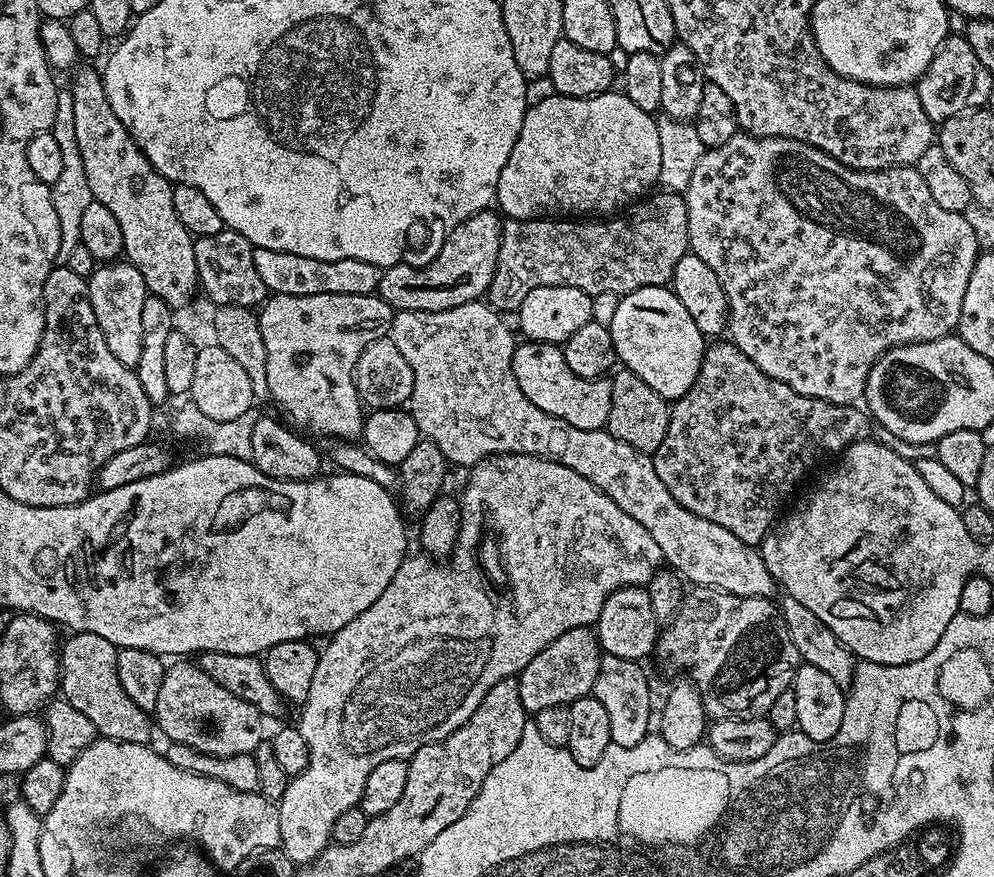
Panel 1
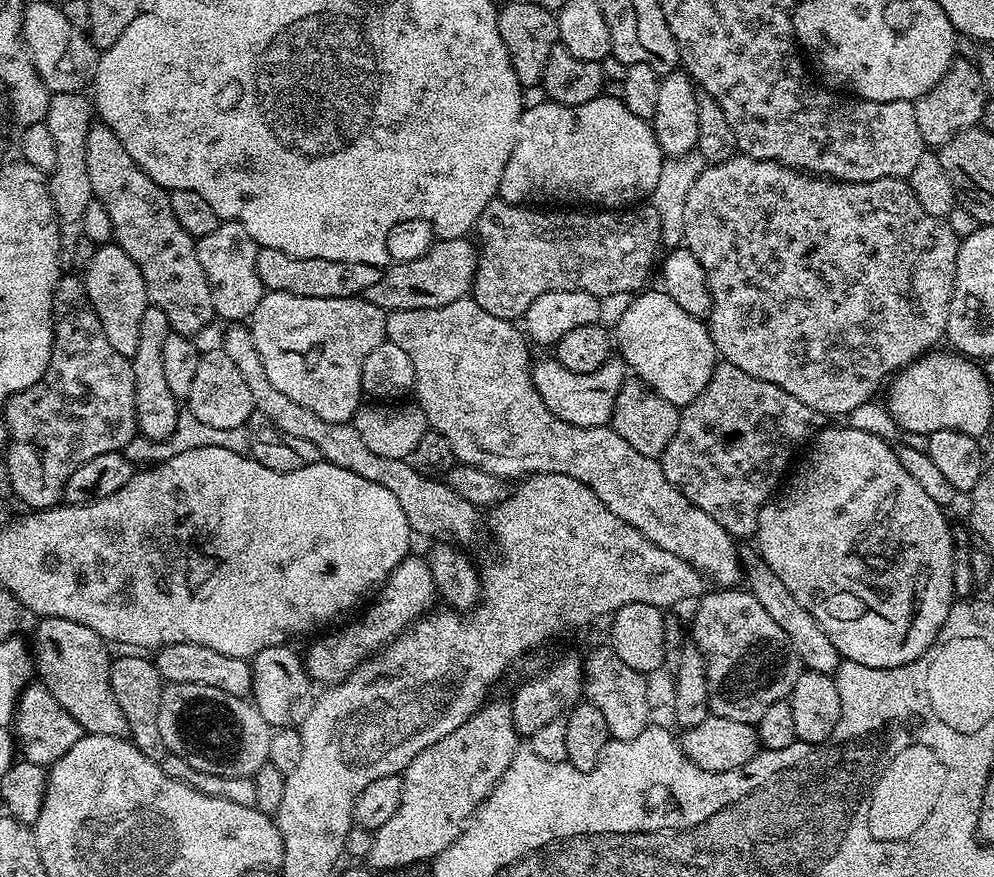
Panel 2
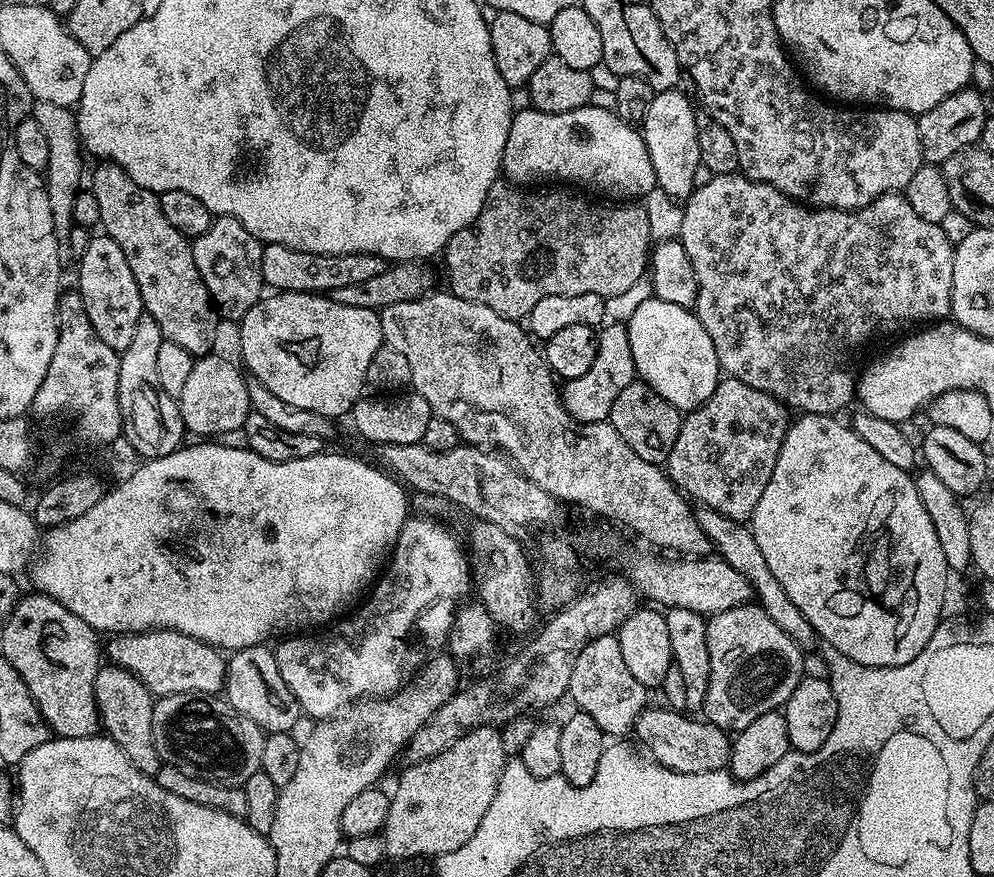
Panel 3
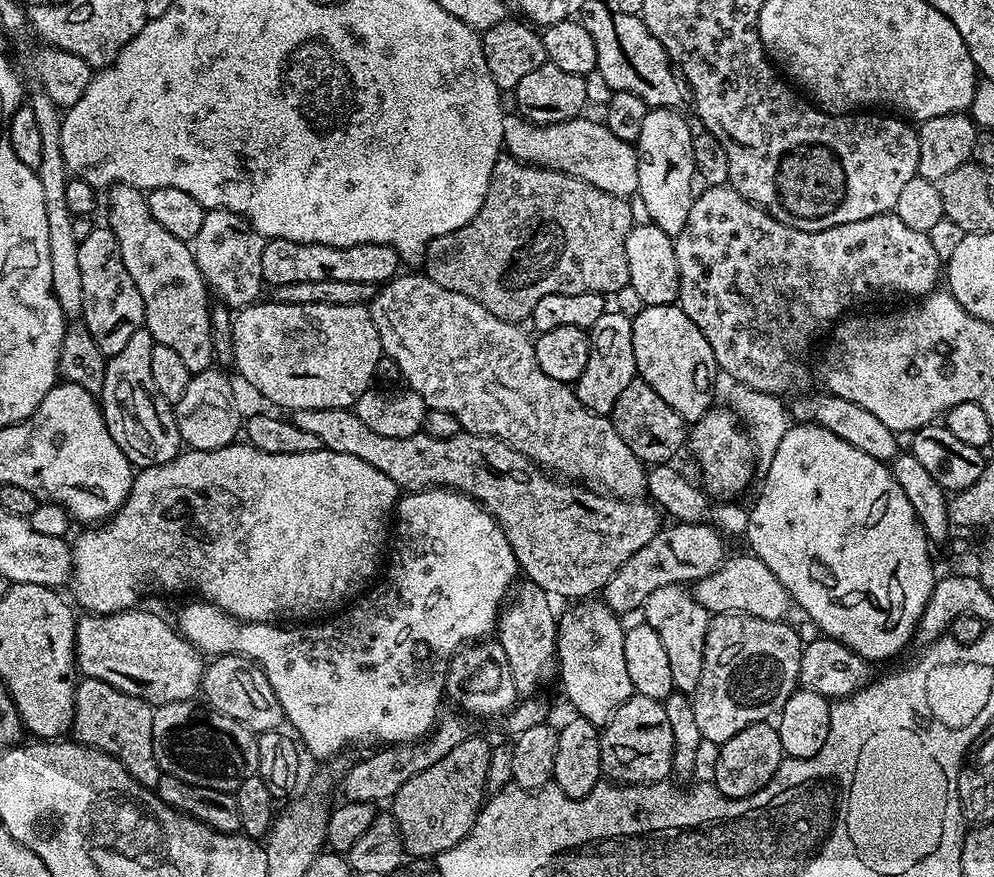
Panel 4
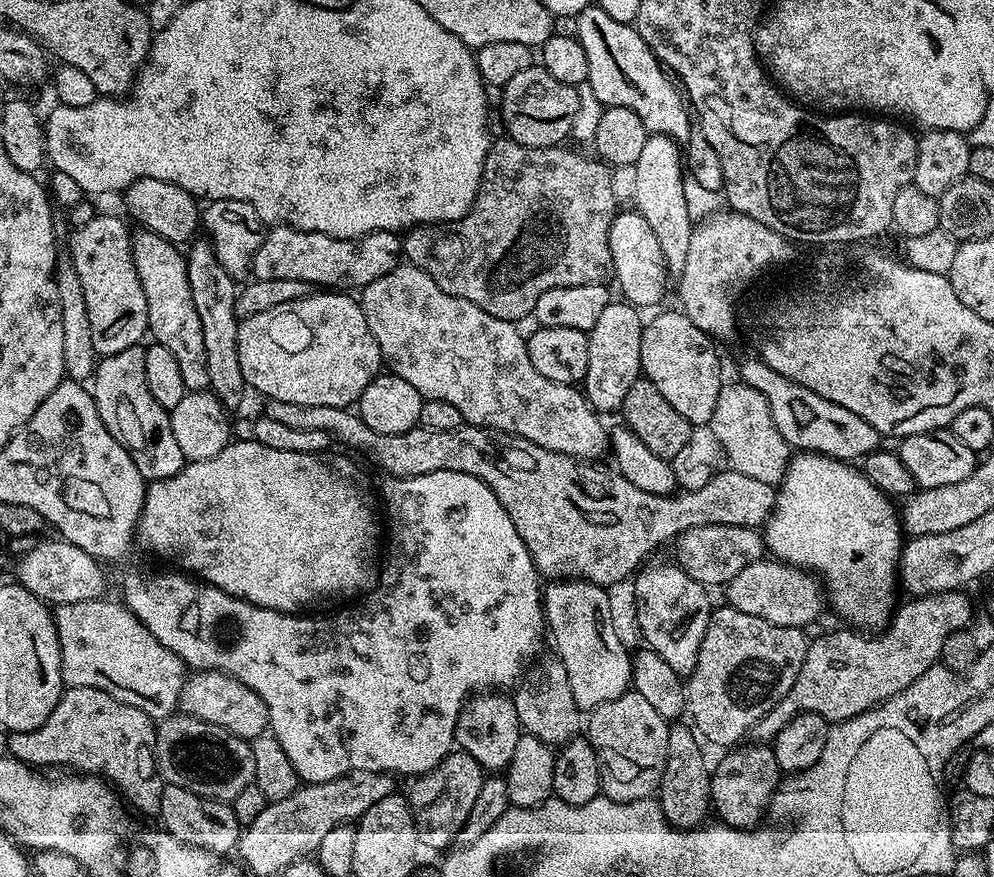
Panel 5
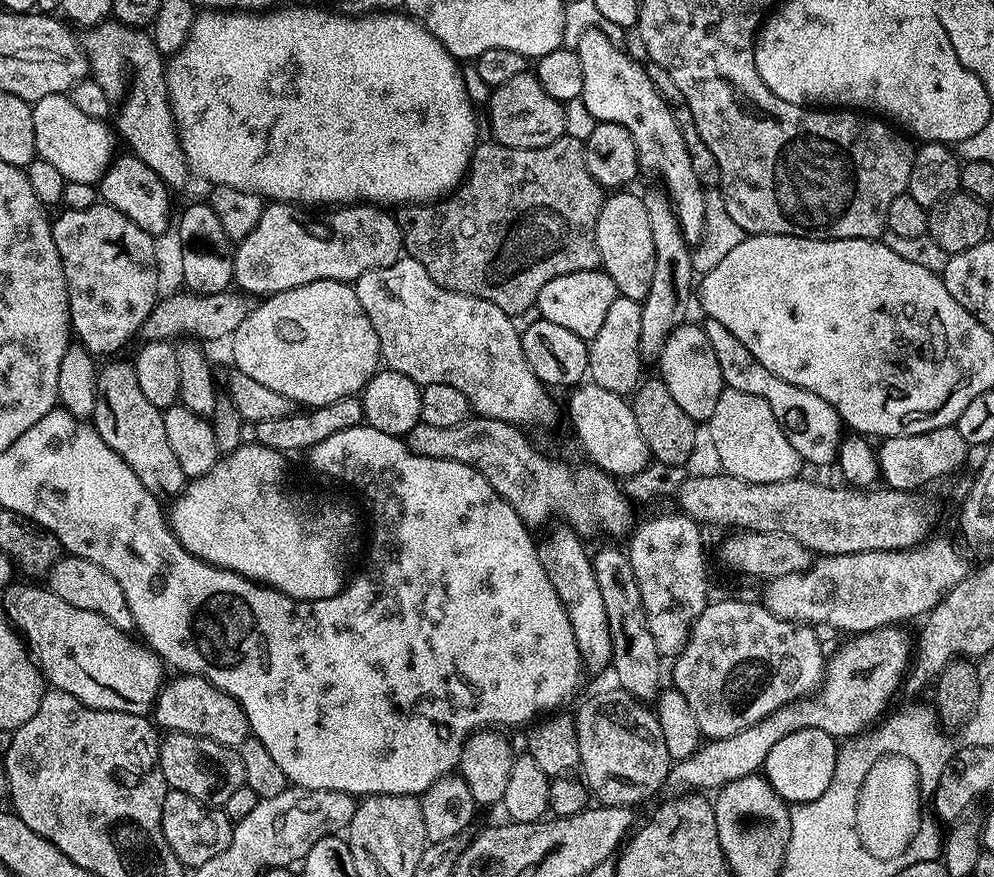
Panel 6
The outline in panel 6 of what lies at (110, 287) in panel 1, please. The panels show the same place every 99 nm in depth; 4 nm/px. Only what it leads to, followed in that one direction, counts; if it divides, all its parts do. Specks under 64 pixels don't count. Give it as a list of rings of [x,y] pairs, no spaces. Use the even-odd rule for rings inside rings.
[[[103,202],[90,206],[90,210],[61,213],[51,226],[68,287],[70,328],[93,357],[108,356],[149,323],[152,308],[158,303],[155,243],[126,214]]]

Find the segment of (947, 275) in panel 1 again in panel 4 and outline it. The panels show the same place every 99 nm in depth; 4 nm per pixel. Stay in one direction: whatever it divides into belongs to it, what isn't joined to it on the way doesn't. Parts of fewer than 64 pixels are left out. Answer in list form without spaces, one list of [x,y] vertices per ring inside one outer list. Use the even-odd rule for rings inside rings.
[[[709,186],[707,190],[693,199],[690,206],[690,218],[686,218],[686,226],[674,237],[676,245],[676,257],[678,258],[678,274],[680,275],[680,298],[678,307],[687,314],[690,322],[694,322],[694,326],[698,326],[698,330],[702,330],[702,334],[706,338],[706,342],[710,342],[710,350],[714,350],[714,358],[716,359],[716,367],[721,373],[724,372],[729,376],[730,381],[736,384],[744,384],[747,387],[752,387],[754,390],[764,391],[766,394],[779,396],[781,398],[787,397],[787,392],[791,394],[804,394],[809,391],[808,383],[811,382],[812,376],[808,373],[808,368],[804,365],[804,351],[812,344],[812,335],[815,334],[819,328],[825,330],[831,329],[849,310],[856,304],[856,296],[860,300],[864,300],[867,296],[916,296],[915,298],[923,298],[937,287],[936,279],[941,279],[942,276],[942,261],[938,258],[938,253],[934,251],[934,246],[930,246],[930,238],[927,232],[919,232],[918,230],[910,230],[910,226],[906,226],[906,222],[902,222],[902,218],[898,218],[892,212],[883,212],[881,216],[874,218],[864,218],[862,222],[846,222],[842,226],[834,226],[830,230],[818,230],[817,232],[807,232],[806,230],[794,230],[794,226],[786,226],[782,222],[775,220],[766,210],[762,210],[758,205],[751,204],[746,198],[742,198],[742,194],[738,194],[731,186]]]

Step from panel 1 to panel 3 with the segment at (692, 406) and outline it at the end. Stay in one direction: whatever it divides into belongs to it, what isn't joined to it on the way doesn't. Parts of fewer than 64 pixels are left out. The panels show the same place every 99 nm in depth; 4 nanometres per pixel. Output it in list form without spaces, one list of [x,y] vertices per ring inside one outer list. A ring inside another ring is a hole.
[[[721,379],[708,401],[681,419],[674,450],[668,455],[668,478],[697,505],[726,514],[726,518],[751,521],[789,423],[789,409],[778,398],[741,380]]]

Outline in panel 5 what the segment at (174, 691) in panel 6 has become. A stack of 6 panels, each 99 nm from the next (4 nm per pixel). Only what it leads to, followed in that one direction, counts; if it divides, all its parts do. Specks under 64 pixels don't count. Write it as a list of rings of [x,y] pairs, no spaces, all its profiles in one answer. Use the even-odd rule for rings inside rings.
[[[193,671],[184,681],[178,708],[183,715],[193,716],[214,726],[222,726],[230,730],[230,734],[249,742],[255,736],[265,735],[268,728],[268,708],[262,698],[258,698],[258,694],[250,690],[250,686],[238,682],[238,678],[224,672]]]

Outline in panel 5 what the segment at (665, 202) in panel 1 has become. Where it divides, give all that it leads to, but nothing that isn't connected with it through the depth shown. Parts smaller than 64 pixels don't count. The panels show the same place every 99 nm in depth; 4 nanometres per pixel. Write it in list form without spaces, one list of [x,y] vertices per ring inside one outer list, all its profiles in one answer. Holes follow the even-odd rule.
[[[507,138],[493,139],[488,145],[488,153],[482,166],[480,185],[476,191],[474,202],[468,207],[468,212],[460,220],[445,220],[442,224],[417,224],[415,228],[407,229],[402,236],[402,252],[407,263],[413,264],[415,268],[420,268],[442,290],[446,290],[446,294],[460,296],[463,300],[474,302],[474,306],[486,310],[486,314],[494,314],[494,318],[513,322],[523,316],[533,315],[538,298],[542,298],[542,294],[546,294],[546,290],[558,286],[605,283],[612,272],[610,226],[618,211],[616,192],[612,189],[612,176],[608,173],[611,171],[609,165],[599,159],[593,158],[591,155],[589,155],[590,157],[583,156],[582,153],[575,152],[574,149],[568,147],[531,148]]]

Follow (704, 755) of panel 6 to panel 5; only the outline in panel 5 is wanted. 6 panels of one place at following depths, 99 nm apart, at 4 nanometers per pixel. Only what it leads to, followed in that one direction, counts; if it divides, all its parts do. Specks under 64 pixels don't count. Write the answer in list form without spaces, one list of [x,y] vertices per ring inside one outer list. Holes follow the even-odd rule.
[[[935,592],[932,596],[909,599],[909,604],[901,603],[886,627],[875,634],[840,626],[844,628],[813,639],[794,686],[752,725],[751,739],[775,741],[777,734],[801,712],[813,712],[829,722],[849,720],[906,690],[941,659],[943,642],[950,633],[971,625],[972,600],[966,593]]]

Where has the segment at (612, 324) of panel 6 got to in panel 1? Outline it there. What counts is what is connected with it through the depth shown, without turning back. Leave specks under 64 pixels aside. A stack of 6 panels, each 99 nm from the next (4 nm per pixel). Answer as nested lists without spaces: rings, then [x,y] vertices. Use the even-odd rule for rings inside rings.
[[[535,342],[517,343],[512,365],[514,378],[518,378],[518,386],[522,386],[522,394],[526,394],[538,410],[546,410],[546,414],[554,414],[554,418],[562,418],[562,422],[570,422],[570,426],[578,426],[578,430],[601,430],[607,425],[611,379],[578,378],[578,374],[566,366],[563,347]]]

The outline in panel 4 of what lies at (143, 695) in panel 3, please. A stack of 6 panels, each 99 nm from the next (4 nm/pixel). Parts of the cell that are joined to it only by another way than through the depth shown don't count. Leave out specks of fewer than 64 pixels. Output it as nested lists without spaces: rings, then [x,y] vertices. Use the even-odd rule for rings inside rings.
[[[84,678],[77,683],[74,698],[74,716],[72,718],[71,735],[87,748],[96,748],[99,752],[110,754],[122,762],[122,766],[143,788],[155,789],[161,778],[161,770],[154,758],[154,708],[142,698],[134,698],[134,694],[126,694],[110,682],[102,682],[98,678]]]

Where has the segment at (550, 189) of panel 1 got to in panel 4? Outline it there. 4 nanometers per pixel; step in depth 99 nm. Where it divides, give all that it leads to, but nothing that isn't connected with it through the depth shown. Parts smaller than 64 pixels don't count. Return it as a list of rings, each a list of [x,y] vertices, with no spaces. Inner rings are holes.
[[[508,114],[504,117],[504,148],[507,155],[513,156],[524,164],[535,164],[538,168],[553,168],[559,172],[569,172],[574,178],[582,178],[590,182],[590,186],[598,186],[598,190],[606,190],[606,194],[632,198],[639,193],[638,158],[636,149],[629,141],[610,134],[608,125],[596,120],[577,118],[558,122],[557,124],[531,124],[519,114]]]

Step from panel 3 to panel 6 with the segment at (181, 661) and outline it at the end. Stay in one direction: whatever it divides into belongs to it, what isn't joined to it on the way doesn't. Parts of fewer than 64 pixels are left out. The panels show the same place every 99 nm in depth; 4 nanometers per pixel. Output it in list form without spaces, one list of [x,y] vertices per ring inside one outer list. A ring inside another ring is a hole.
[[[16,582],[3,589],[2,596],[8,603],[6,608],[11,619],[19,625],[26,636],[28,634],[27,639],[34,645],[45,681],[51,687],[66,694],[74,694],[78,702],[98,710],[118,710],[148,716],[155,709],[161,689],[166,683],[166,665],[147,644],[139,639],[131,640],[125,629],[119,628],[94,610],[82,610],[78,606],[62,602],[62,598],[58,598],[58,594],[54,594],[47,586],[35,588],[32,584]]]

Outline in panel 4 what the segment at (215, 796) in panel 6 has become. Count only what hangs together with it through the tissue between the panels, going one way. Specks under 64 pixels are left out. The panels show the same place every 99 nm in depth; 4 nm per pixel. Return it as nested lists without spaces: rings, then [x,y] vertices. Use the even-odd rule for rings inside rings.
[[[192,700],[161,704],[154,711],[154,758],[158,762],[161,773],[165,776],[182,778],[182,782],[194,786],[210,786],[210,790],[222,790],[235,793],[246,778],[258,773],[257,733],[251,732],[246,725],[234,718],[226,718],[226,714],[213,712],[207,706],[199,708]]]

